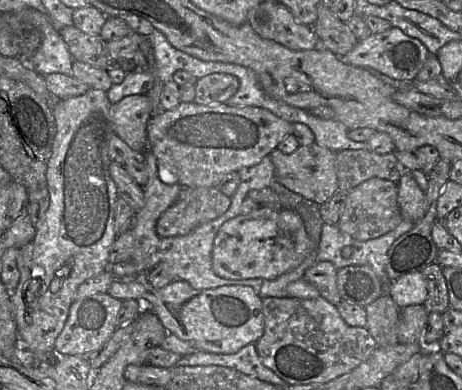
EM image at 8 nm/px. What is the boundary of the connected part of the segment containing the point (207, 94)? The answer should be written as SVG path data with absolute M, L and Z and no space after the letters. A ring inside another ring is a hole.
M212 73L197 79L194 102L199 104L225 103L238 89L238 79L227 73Z

